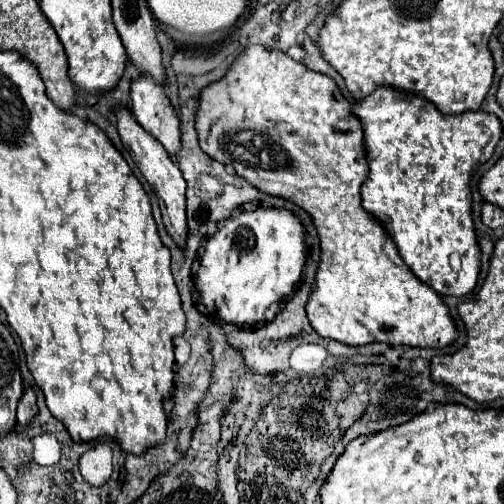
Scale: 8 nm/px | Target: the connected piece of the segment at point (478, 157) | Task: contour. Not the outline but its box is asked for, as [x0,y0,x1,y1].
[354,87,502,295]

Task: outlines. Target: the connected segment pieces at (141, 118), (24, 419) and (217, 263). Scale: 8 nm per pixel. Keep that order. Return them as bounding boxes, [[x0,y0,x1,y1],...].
[[130,77,180,157],[18,389,38,425],[196,207,306,325]]

